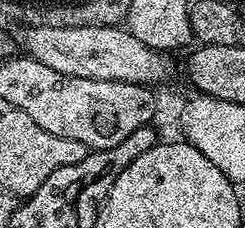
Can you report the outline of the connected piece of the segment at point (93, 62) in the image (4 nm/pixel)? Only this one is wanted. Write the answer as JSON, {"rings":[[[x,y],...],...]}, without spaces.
{"rings":[[[124,26],[100,27],[30,27],[25,30],[25,51],[28,58],[48,65],[67,77],[87,77],[91,81],[127,81],[131,85],[152,88],[153,83],[165,83],[173,75],[172,54],[156,51]]]}

